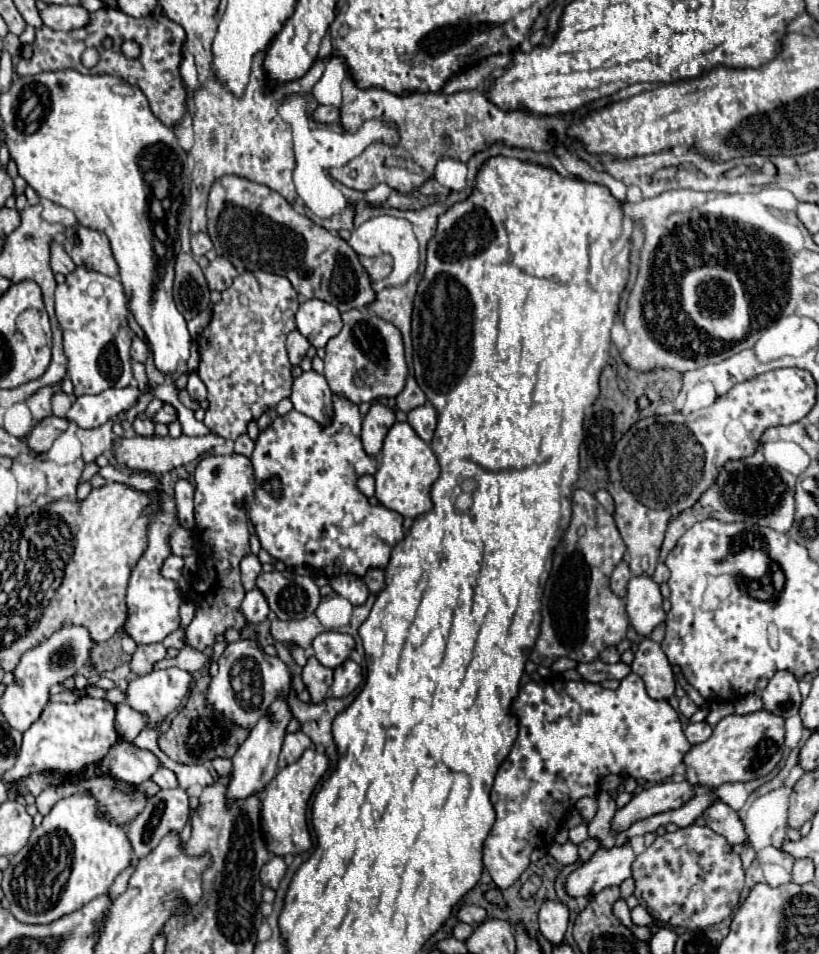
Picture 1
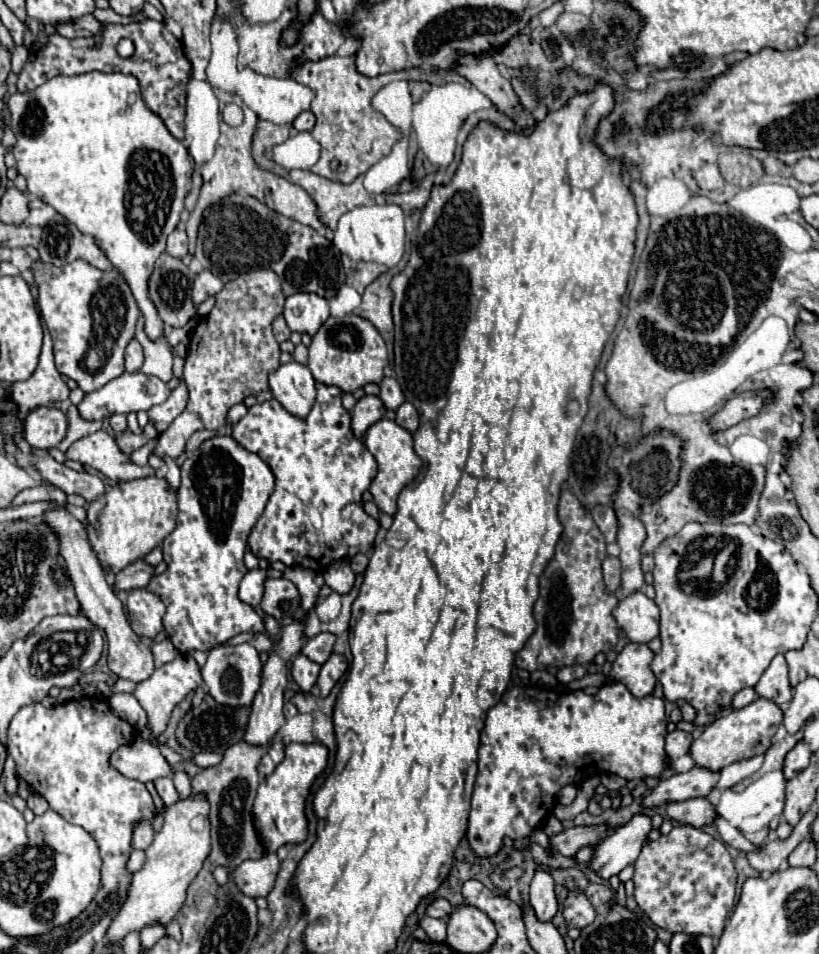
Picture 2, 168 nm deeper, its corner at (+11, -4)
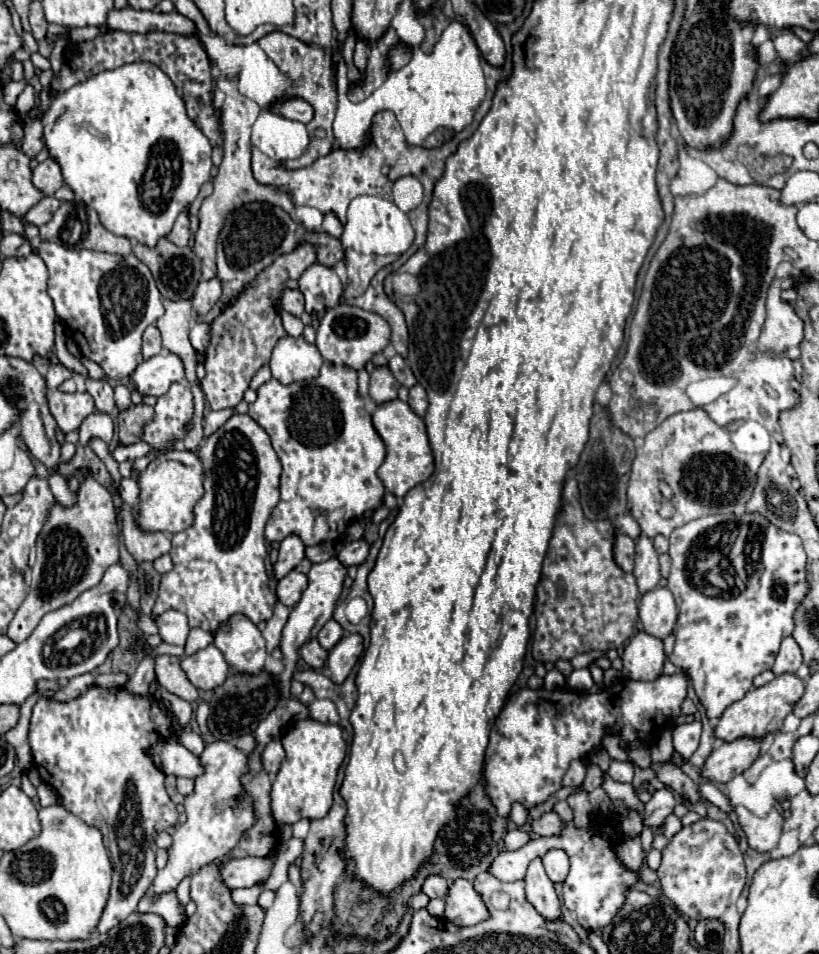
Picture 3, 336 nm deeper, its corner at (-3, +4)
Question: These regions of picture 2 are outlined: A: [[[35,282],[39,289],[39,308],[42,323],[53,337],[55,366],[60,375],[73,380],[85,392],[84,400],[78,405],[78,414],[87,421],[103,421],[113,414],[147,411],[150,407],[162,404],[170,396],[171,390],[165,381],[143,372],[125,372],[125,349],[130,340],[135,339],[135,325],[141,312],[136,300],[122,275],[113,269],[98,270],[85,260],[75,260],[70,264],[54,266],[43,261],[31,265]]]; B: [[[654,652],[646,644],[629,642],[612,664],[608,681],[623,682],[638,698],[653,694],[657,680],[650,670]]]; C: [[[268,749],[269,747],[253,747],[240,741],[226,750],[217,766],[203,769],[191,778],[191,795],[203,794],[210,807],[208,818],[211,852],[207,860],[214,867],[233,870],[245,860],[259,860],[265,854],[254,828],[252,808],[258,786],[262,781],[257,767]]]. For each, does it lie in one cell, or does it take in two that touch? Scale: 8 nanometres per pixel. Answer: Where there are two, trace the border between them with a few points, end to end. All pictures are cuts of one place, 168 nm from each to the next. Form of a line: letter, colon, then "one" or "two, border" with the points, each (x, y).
A: two, border (124, 372), (105, 383), (86, 394)
B: one
C: one

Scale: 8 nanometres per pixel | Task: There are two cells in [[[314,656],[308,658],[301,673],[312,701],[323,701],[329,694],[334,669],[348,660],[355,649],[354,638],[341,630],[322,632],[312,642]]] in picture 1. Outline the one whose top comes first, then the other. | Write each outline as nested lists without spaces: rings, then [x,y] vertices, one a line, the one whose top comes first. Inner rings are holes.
[[[341,630],[322,632],[314,638],[312,646],[315,658],[332,669],[348,660],[351,651],[356,648],[354,638]]]
[[[315,656],[308,658],[301,673],[312,701],[323,701],[329,694],[333,682],[334,669],[323,666]]]

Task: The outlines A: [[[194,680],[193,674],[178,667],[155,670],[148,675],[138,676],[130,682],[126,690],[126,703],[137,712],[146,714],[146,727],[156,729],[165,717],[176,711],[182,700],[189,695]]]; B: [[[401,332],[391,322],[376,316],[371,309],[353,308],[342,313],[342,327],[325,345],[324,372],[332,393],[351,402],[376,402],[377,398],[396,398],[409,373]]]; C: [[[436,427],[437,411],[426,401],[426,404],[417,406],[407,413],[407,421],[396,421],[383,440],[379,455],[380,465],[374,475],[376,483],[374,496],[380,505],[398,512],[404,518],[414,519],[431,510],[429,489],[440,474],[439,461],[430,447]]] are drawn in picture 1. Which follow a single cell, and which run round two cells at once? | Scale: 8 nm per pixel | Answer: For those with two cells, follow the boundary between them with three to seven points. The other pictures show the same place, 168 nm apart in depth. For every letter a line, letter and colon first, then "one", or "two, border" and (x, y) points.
A: one
B: one
C: two, border (407, 421), (412, 429), (424, 441), (429, 443)

